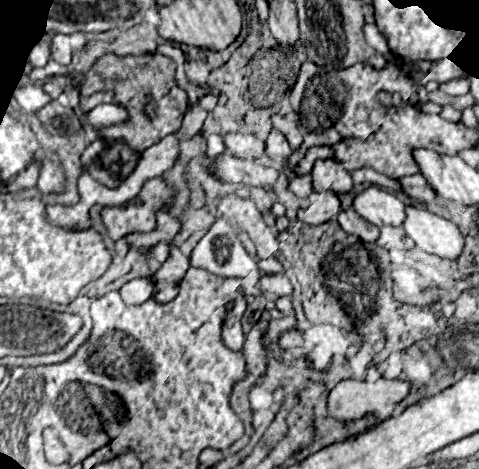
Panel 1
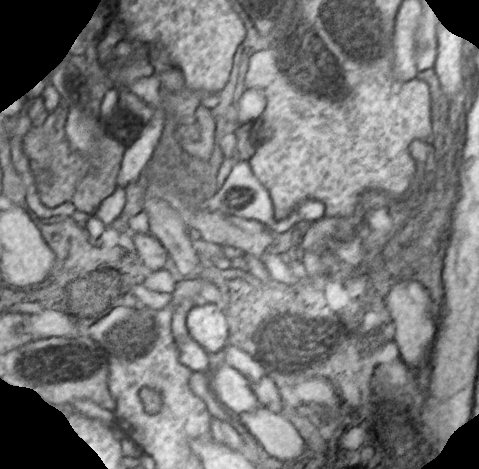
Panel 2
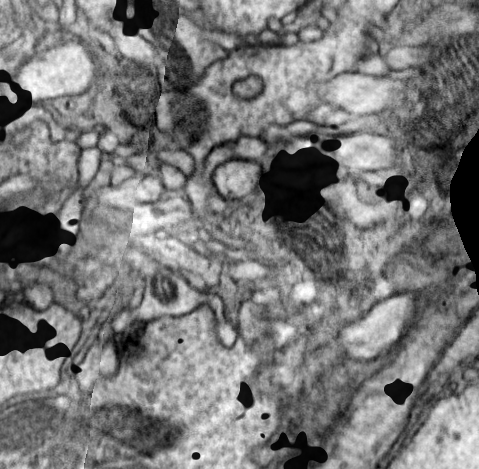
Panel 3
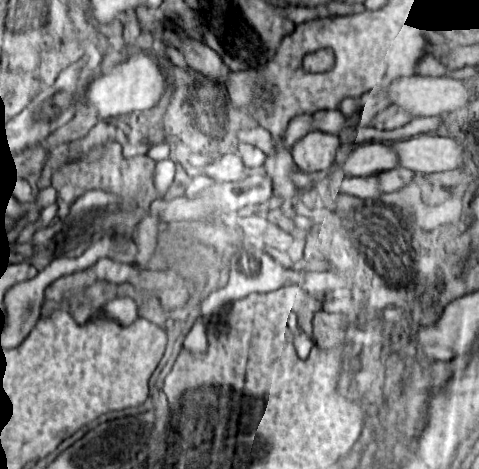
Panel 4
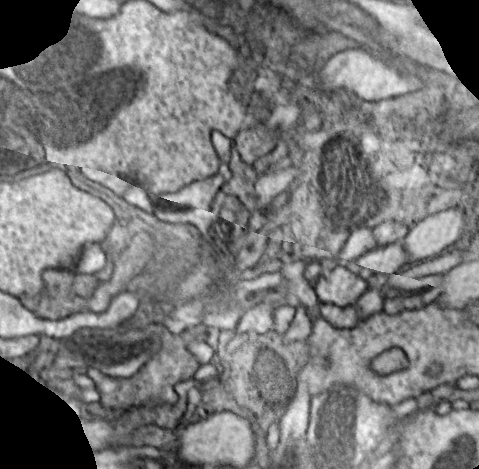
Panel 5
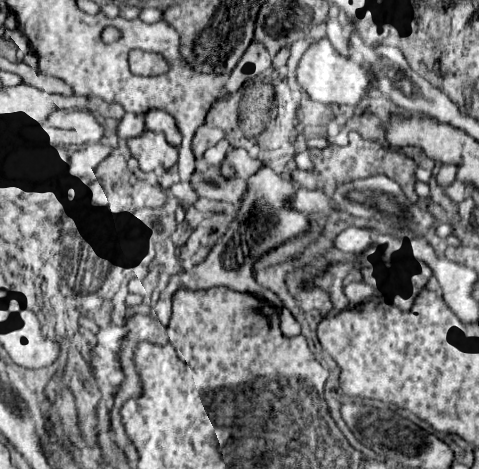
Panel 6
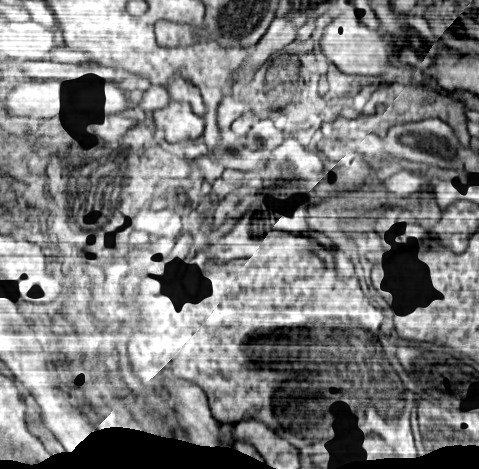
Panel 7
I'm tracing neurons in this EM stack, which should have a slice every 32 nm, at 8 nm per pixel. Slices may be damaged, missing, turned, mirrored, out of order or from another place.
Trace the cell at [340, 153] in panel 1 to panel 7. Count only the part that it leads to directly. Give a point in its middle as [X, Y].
[157, 98]

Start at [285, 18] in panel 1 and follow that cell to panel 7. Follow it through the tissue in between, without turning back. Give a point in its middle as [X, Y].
[281, 33]

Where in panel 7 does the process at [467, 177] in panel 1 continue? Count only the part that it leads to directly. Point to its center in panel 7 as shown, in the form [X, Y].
[21, 41]

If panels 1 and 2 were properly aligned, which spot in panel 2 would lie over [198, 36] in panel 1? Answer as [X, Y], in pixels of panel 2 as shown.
[30, 238]

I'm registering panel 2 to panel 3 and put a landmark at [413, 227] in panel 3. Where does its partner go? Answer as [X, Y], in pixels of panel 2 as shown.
[367, 420]

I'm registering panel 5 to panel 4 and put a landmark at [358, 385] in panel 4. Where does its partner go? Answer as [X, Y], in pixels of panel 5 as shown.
[245, 81]

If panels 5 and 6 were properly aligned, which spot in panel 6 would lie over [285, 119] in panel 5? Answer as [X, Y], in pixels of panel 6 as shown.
[116, 335]

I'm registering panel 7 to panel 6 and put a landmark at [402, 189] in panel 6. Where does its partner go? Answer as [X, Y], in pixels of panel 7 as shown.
[455, 131]

